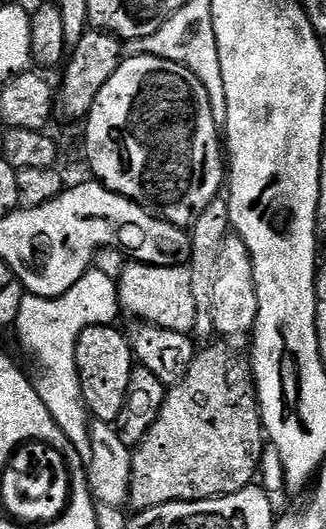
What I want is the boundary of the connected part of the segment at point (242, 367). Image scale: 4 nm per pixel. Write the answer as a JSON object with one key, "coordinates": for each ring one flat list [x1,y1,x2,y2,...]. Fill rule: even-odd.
{"coordinates":[[219,344,223,345,211,345,208,349,200,348,196,352,193,363,187,372,187,377,180,385,173,385,168,388,167,398,161,407,161,415,157,415,157,423,153,423,153,427,149,427,149,434,145,435,145,439,132,452,129,503,131,507,134,506,133,509,136,512,143,512,146,509,174,501,204,501,214,497,223,497,226,493,236,493,248,488,260,472,260,461,265,446,265,430,263,416,259,413,259,398,255,392,255,374,251,371,250,360,238,361,234,351,227,346,230,344]]}

